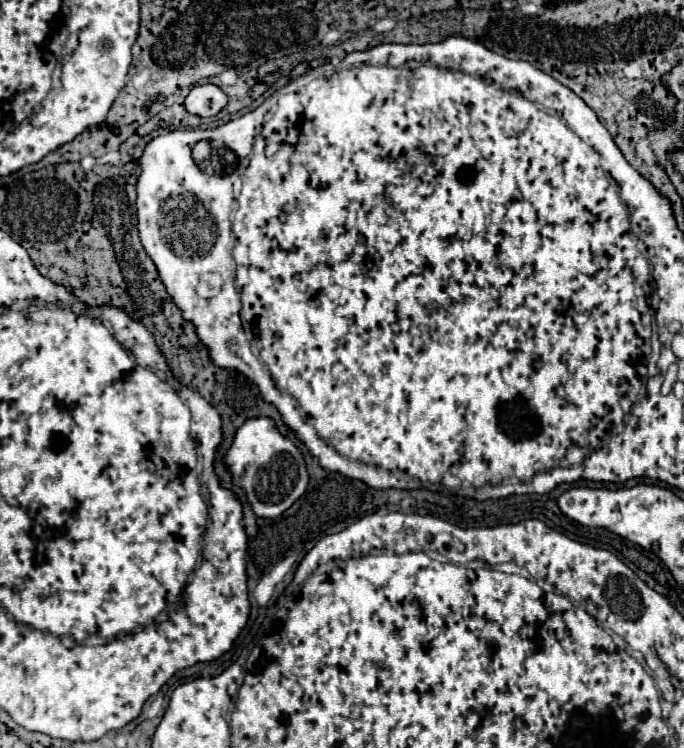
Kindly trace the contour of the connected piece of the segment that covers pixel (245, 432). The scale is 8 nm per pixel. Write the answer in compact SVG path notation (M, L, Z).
M251 418L235 434L235 440L225 456L227 466L233 472L233 480L247 494L249 504L257 516L277 518L299 500L309 482L307 466L299 448L283 436L271 418Z

